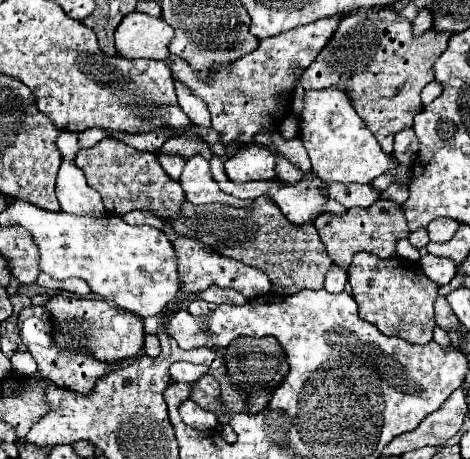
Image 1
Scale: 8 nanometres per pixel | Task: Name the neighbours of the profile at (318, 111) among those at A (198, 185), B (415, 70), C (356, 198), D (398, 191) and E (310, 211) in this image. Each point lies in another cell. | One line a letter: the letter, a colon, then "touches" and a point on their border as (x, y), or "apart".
A: apart
B: touches (353, 107)
C: touches (348, 183)
D: touches (402, 183)
E: touches (319, 177)

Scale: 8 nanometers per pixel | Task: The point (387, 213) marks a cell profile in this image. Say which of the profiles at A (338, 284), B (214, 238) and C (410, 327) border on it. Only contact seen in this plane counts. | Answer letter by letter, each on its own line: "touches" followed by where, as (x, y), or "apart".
A: touches (339, 266)
B: touches (322, 242)
C: touches (369, 253)

